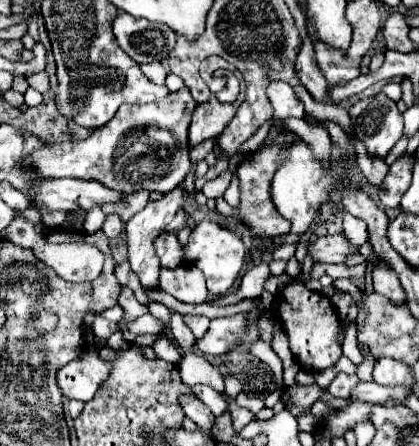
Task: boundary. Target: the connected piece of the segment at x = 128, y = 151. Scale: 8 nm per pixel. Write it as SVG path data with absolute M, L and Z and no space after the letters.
M185 87L155 103L121 105L117 117L109 125L95 129L87 139L43 145L25 157L21 165L41 179L81 177L97 179L119 193L133 193L137 189L169 193L185 179L191 167L187 127L195 105L197 101Z

